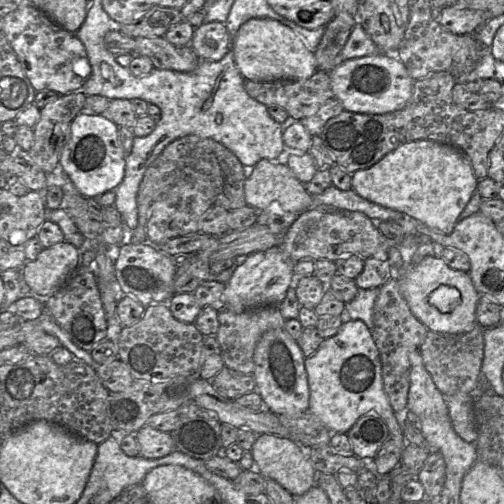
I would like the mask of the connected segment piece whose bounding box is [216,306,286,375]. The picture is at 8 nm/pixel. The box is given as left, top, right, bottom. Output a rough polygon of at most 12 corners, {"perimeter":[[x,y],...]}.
{"perimeter":[[279,306],[219,311],[224,365],[254,372],[255,347],[284,328]]}

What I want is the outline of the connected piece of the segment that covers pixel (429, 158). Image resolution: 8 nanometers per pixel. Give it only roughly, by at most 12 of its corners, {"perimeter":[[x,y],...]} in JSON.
{"perimeter":[[404,143],[362,198],[453,232],[478,183],[460,149]]}

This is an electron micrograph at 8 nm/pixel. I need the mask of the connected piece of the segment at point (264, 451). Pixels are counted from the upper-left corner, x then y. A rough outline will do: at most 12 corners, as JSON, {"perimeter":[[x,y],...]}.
{"perimeter":[[261,434],[252,447],[260,474],[293,497],[320,472],[290,439]]}

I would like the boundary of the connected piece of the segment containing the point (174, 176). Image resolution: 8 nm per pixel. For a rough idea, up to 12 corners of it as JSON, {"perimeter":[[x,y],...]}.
{"perimeter":[[170,142],[144,173],[132,243],[147,242],[151,206],[198,184],[228,211],[247,205],[246,168],[219,142]]}

